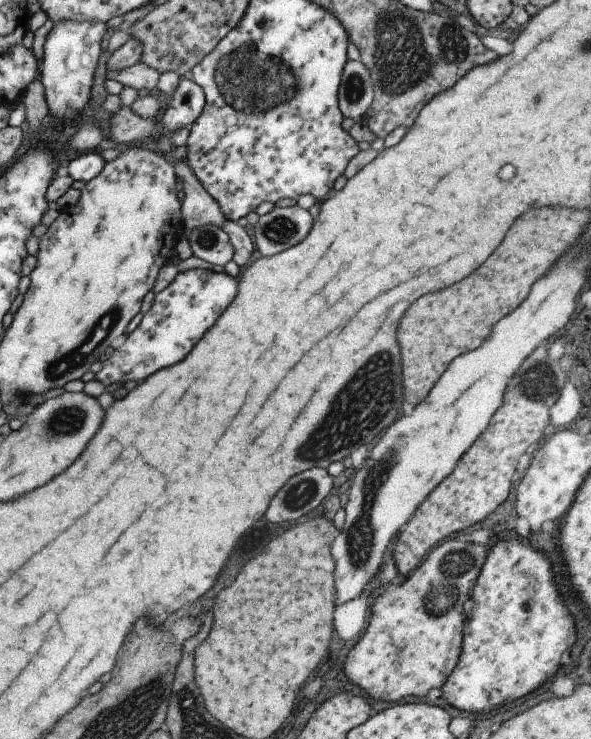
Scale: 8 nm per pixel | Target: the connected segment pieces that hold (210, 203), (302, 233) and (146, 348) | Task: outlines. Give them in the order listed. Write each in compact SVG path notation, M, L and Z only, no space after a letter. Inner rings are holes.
M181 158L172 166L174 176L181 181L184 197L180 201L181 232L188 236L196 226L213 225L221 227L226 218L218 204L203 190L193 173Z
M297 205L274 206L269 213L259 216L252 227L254 248L261 256L273 256L295 246L307 236L311 228L311 216Z
M196 268L178 272L165 289L154 294L150 308L142 314L137 327L105 355L107 360L95 378L105 386L109 380L139 382L161 368L177 364L229 306L229 300L235 296L235 288L237 282L221 269Z

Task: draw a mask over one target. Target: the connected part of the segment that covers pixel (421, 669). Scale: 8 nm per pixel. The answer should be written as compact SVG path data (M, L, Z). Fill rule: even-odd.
M445 539L431 548L403 583L391 583L382 595L374 599L363 636L345 656L343 672L347 680L359 686L373 700L381 702L395 702L405 696L423 698L429 690L439 689L457 662L461 648L461 626L465 620L463 604L469 600L469 592L485 557L484 546Z

